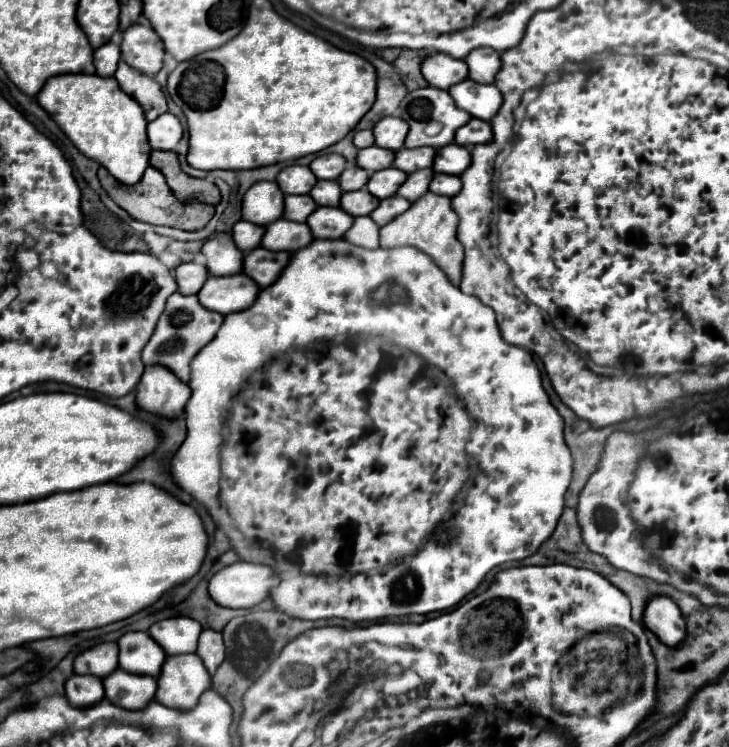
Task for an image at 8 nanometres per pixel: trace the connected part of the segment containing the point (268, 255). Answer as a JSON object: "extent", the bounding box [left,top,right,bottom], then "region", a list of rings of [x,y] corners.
{"extent":[242,247,290,289],"region":[[[256,247],[256,251],[250,251],[248,255],[244,255],[242,273],[254,279],[256,285],[264,289],[278,279],[278,275],[288,265],[288,261],[290,261],[290,253],[286,251],[274,253],[264,247]]]}

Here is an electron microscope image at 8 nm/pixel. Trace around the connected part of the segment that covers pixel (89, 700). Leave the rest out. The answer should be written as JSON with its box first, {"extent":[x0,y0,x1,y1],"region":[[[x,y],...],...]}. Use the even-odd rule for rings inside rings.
{"extent":[64,675,104,707],"region":[[[72,675],[66,681],[64,695],[74,707],[92,707],[104,697],[102,679],[96,679],[96,675]]]}

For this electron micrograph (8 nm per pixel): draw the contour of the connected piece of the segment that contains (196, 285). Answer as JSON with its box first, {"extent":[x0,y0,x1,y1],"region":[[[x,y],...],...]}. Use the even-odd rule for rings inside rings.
{"extent":[174,263,208,295],"region":[[[182,263],[176,267],[174,277],[178,283],[178,291],[182,295],[196,295],[204,281],[208,279],[208,271],[204,265],[198,263]]]}

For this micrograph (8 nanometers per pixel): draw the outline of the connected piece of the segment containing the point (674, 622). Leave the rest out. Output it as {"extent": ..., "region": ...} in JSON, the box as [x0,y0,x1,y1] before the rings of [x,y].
{"extent":[644,595,684,647],"region":[[[656,595],[656,599],[648,599],[644,613],[644,625],[668,647],[684,641],[684,617],[672,599],[666,595]]]}

